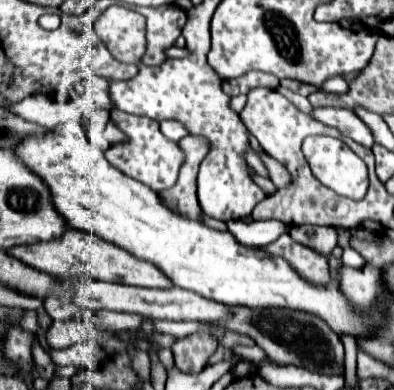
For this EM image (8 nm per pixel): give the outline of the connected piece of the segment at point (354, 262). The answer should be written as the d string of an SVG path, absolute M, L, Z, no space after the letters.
M344 248L342 262L344 262L344 264L348 264L348 266L352 266L352 268L358 268L358 266L362 266L362 264L364 264L364 262L362 262L362 256L360 256L358 252L354 252L352 248Z

